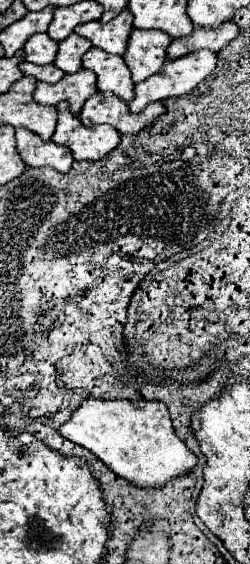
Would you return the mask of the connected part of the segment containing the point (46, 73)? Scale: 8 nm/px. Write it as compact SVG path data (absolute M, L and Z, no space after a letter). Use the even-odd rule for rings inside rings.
M22 61L20 63L20 71L24 75L30 75L36 81L44 81L44 83L58 83L64 77L64 73L58 71L56 65L52 65L52 63L48 63L48 65L34 65L34 63Z

